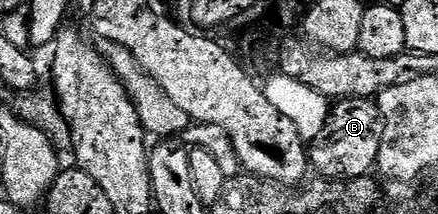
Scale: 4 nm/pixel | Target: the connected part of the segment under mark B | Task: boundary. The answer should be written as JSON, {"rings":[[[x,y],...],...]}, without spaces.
{"rings":[[[374,100],[335,101],[330,106],[327,122],[317,139],[318,144],[309,153],[309,161],[314,172],[333,181],[348,181],[368,176],[376,168],[379,160],[383,127],[383,116]]]}

